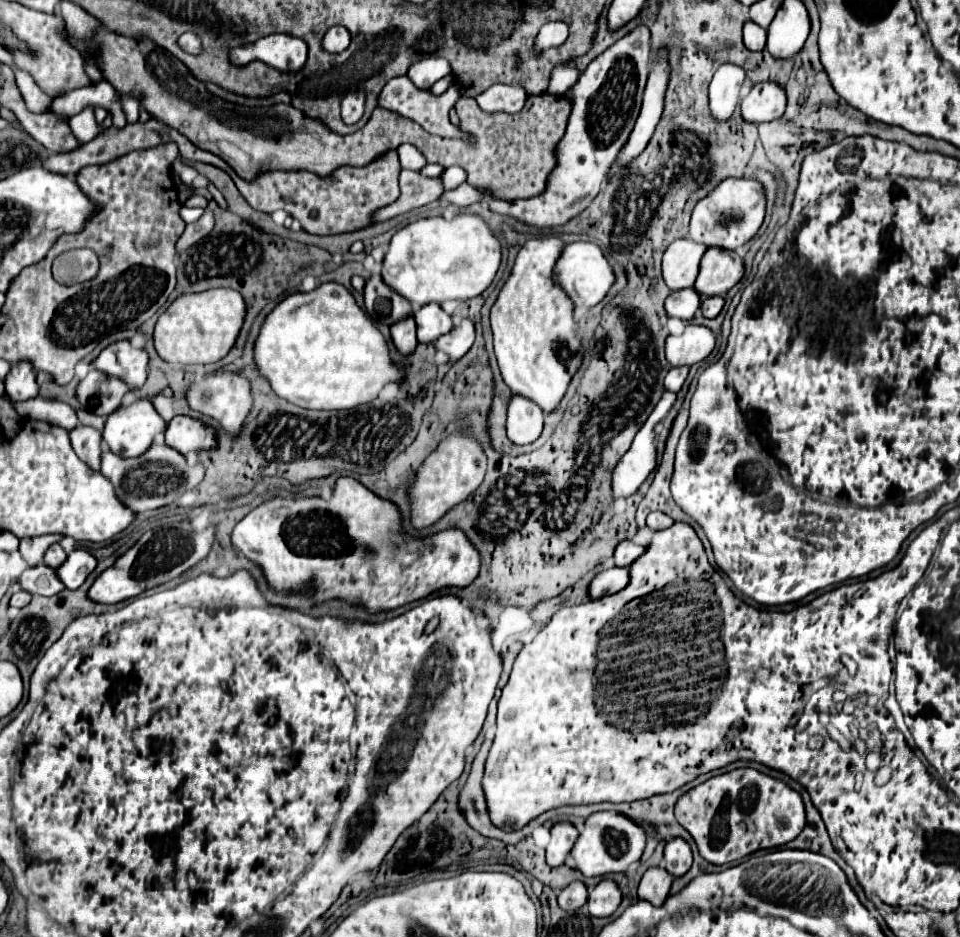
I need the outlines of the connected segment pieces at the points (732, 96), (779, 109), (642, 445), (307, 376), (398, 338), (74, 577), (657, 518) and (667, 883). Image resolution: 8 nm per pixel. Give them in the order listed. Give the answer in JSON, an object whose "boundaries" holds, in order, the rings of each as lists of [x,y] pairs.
{"boundaries":[[[[723,63],[709,85],[709,107],[711,115],[719,121],[725,121],[733,115],[737,105],[737,93],[743,85],[745,71],[735,63]]],[[[775,81],[757,83],[741,103],[741,115],[747,121],[761,123],[779,119],[785,113],[787,95],[785,89]]],[[[663,393],[661,401],[655,405],[653,413],[637,433],[633,441],[633,449],[629,449],[611,473],[611,489],[613,499],[625,499],[633,495],[639,485],[647,479],[647,475],[655,469],[655,441],[653,441],[653,427],[669,413],[675,403],[675,393]]],[[[323,283],[309,293],[293,293],[285,297],[265,317],[253,345],[253,361],[259,375],[271,385],[273,393],[297,407],[339,411],[369,403],[387,383],[403,379],[405,371],[391,363],[387,341],[373,325],[367,313],[355,303],[353,295],[339,283]]],[[[413,317],[409,319],[403,319],[395,325],[391,325],[391,339],[393,339],[393,345],[395,349],[403,355],[403,357],[409,357],[415,347],[417,347],[417,337],[415,337],[415,321]]],[[[73,549],[67,555],[63,567],[57,569],[57,577],[65,583],[67,589],[79,589],[85,583],[85,579],[89,577],[89,573],[95,569],[95,565],[97,565],[97,561],[89,551]]],[[[649,513],[647,515],[647,525],[651,527],[651,529],[667,529],[667,527],[671,527],[675,521],[671,519],[671,517],[667,517],[665,513]]],[[[649,867],[639,883],[639,899],[651,901],[653,905],[661,905],[669,895],[673,875],[663,867]]]]}

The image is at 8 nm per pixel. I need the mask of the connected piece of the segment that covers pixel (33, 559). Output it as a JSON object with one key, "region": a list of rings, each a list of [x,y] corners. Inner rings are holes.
{"region":[[[39,535],[39,537],[31,537],[31,539],[21,539],[19,553],[23,555],[23,559],[29,565],[39,565],[43,561],[43,555],[49,549],[49,545],[59,543],[61,539],[63,539],[63,535]]]}

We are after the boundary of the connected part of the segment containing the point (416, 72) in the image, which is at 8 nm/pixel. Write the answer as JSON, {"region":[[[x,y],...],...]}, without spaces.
{"region":[[[429,57],[413,63],[409,67],[409,79],[419,87],[419,89],[429,89],[437,79],[451,75],[451,67],[445,59],[441,57]]]}

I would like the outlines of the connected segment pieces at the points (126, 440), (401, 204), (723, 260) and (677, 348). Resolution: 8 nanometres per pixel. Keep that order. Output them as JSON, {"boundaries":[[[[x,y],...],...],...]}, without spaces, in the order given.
{"boundaries":[[[[137,399],[131,405],[115,409],[105,423],[103,441],[109,445],[109,451],[129,459],[139,457],[153,439],[165,433],[167,421],[155,411],[153,403],[147,399]]],[[[403,169],[399,179],[401,179],[401,195],[399,195],[399,199],[395,203],[375,211],[373,213],[373,223],[387,221],[387,219],[397,217],[401,213],[407,213],[411,209],[417,209],[417,207],[423,207],[427,203],[433,203],[444,192],[442,181],[439,177],[423,177],[421,173]]],[[[711,247],[705,251],[695,281],[695,291],[701,297],[725,295],[743,277],[743,259],[735,251]]],[[[689,324],[681,335],[669,335],[665,343],[665,357],[671,367],[695,365],[703,361],[715,347],[715,335],[711,329]]]]}

